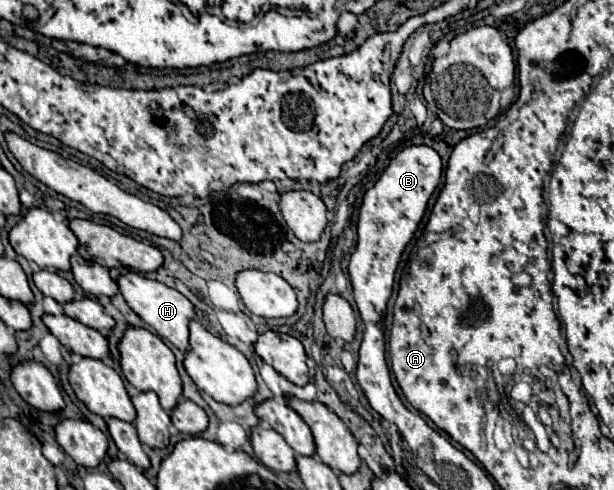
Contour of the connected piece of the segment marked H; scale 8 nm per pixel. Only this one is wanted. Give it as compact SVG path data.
M128 270L126 274L120 274L118 276L118 288L124 296L124 300L128 302L128 306L146 322L150 324L158 336L170 340L178 350L186 352L188 348L188 320L194 316L194 306L192 302L182 296L178 290L158 282L158 280L152 280L152 278L146 278L134 270Z

